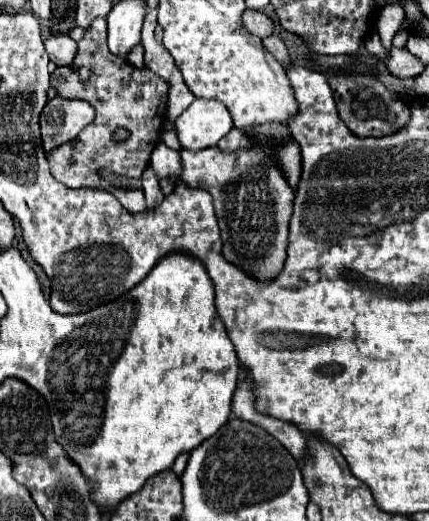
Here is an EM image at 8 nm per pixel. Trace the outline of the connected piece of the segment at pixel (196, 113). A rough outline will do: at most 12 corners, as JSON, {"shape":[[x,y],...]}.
{"shape":[[195,98],[175,120],[183,148],[215,146],[233,128],[219,100]]}

